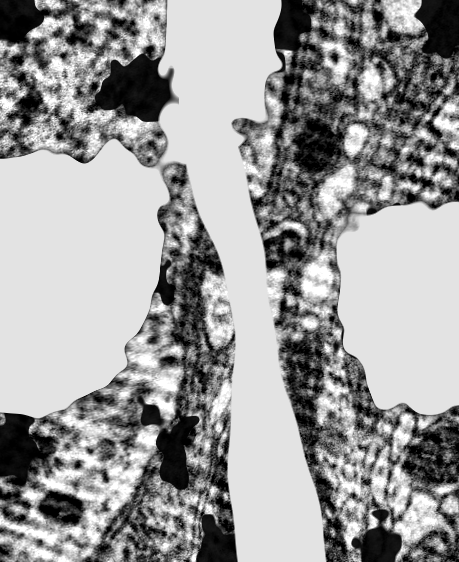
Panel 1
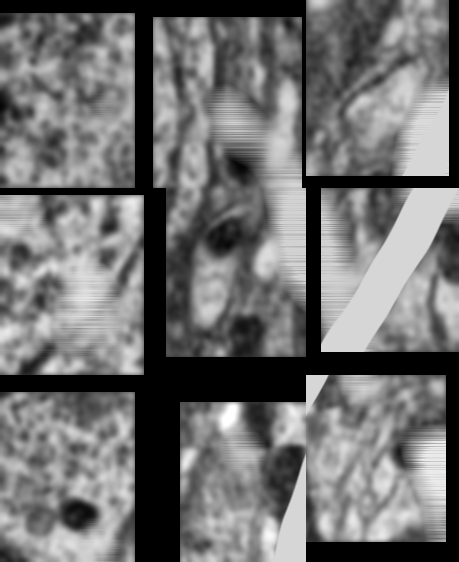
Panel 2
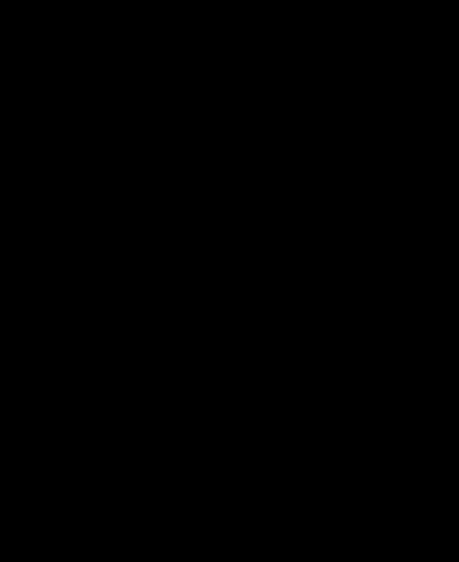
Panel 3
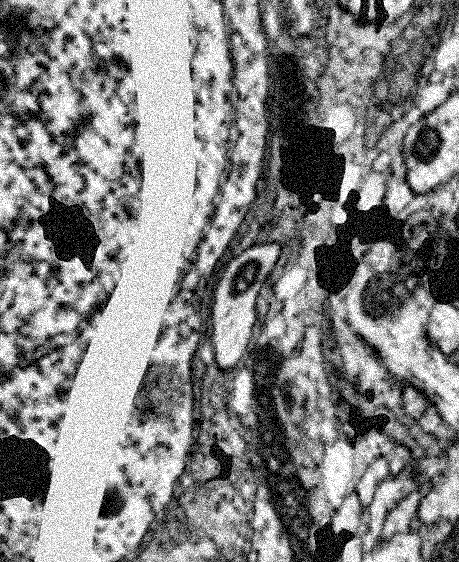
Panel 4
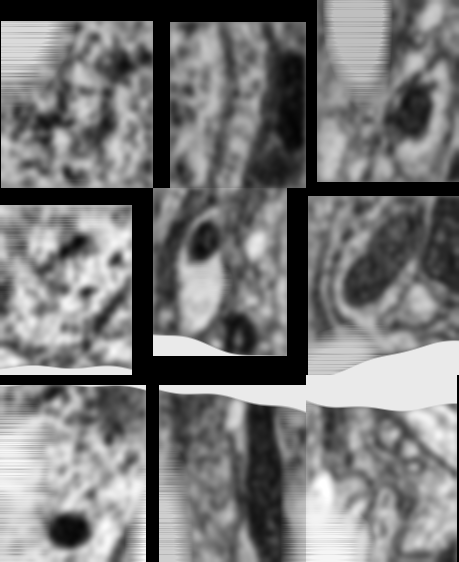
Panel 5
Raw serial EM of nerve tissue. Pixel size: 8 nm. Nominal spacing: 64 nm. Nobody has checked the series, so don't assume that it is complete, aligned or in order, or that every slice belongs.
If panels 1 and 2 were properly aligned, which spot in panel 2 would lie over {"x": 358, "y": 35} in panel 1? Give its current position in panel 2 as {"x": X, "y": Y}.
{"x": 272, "y": 46}

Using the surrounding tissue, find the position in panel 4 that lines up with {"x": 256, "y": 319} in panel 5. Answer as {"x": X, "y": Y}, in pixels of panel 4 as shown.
{"x": 280, "y": 346}

